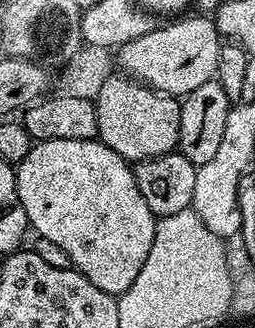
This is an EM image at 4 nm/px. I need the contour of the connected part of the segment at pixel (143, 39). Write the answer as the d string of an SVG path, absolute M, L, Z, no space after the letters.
M188 16L169 20L172 21L169 25L161 29L160 26L154 27L146 35L138 35L138 39L130 39L130 43L121 45L115 54L120 64L119 72L141 85L148 85L177 99L187 97L190 91L202 87L202 83L213 80L222 44L220 32L216 30L216 22L211 16Z

